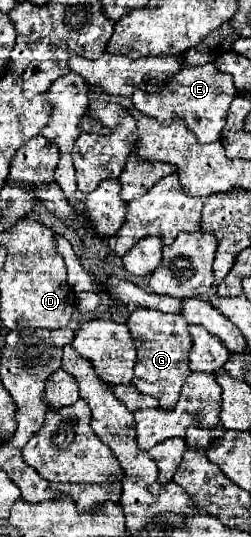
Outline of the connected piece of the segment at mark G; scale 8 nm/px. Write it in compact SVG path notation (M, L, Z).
M136 308L128 318L126 326L132 332L134 348L138 352L134 366L134 384L138 392L156 396L160 400L160 408L174 408L180 388L184 380L190 376L188 352L190 352L190 334L188 322L182 314L164 314L160 310Z

